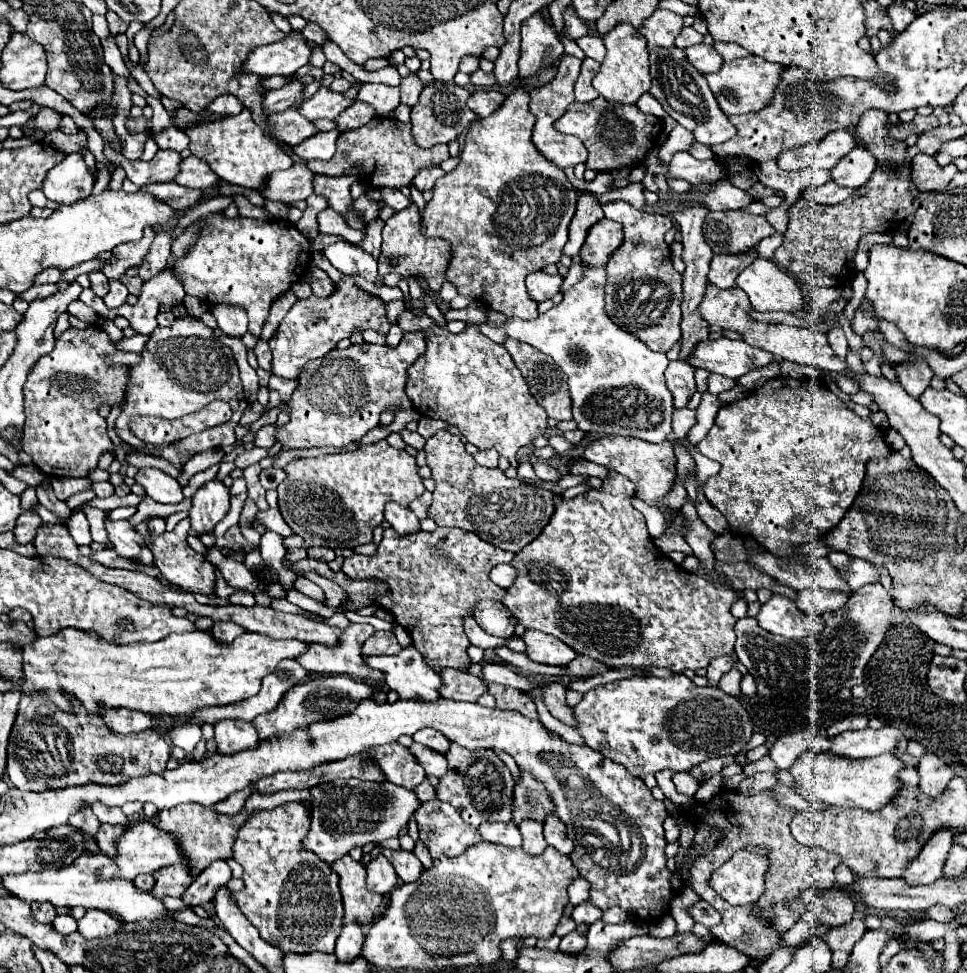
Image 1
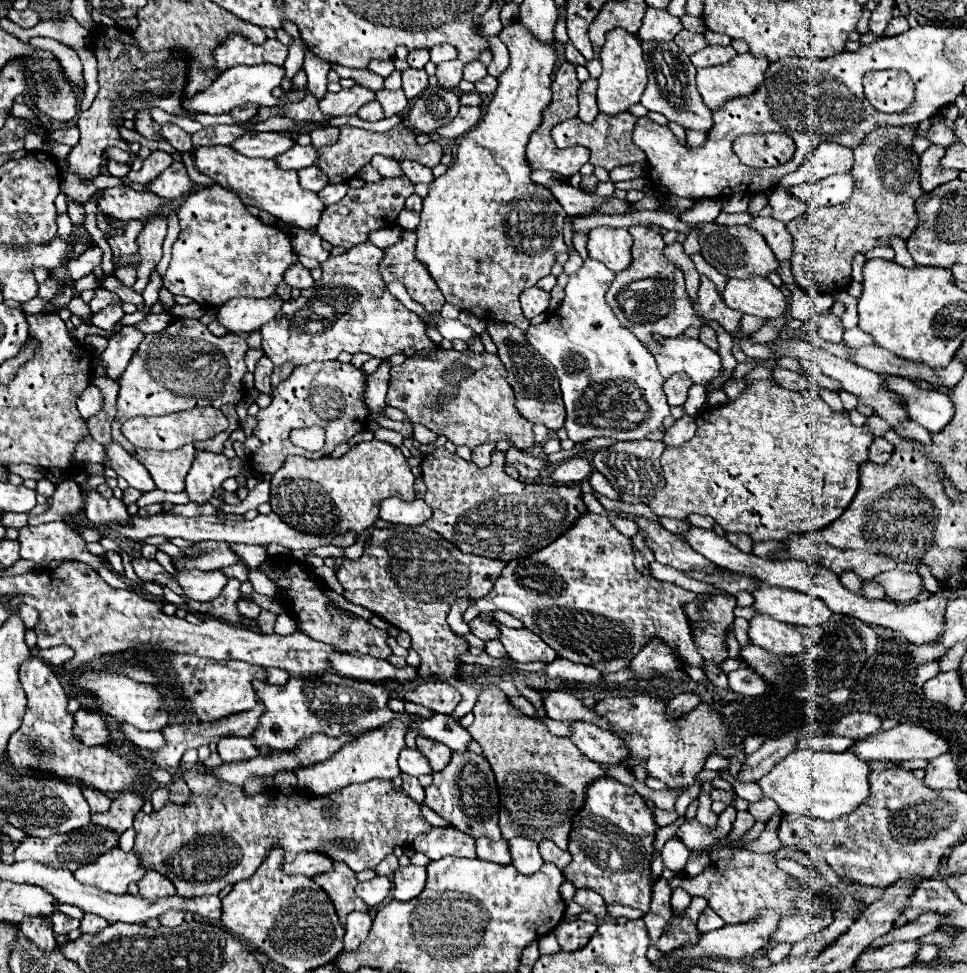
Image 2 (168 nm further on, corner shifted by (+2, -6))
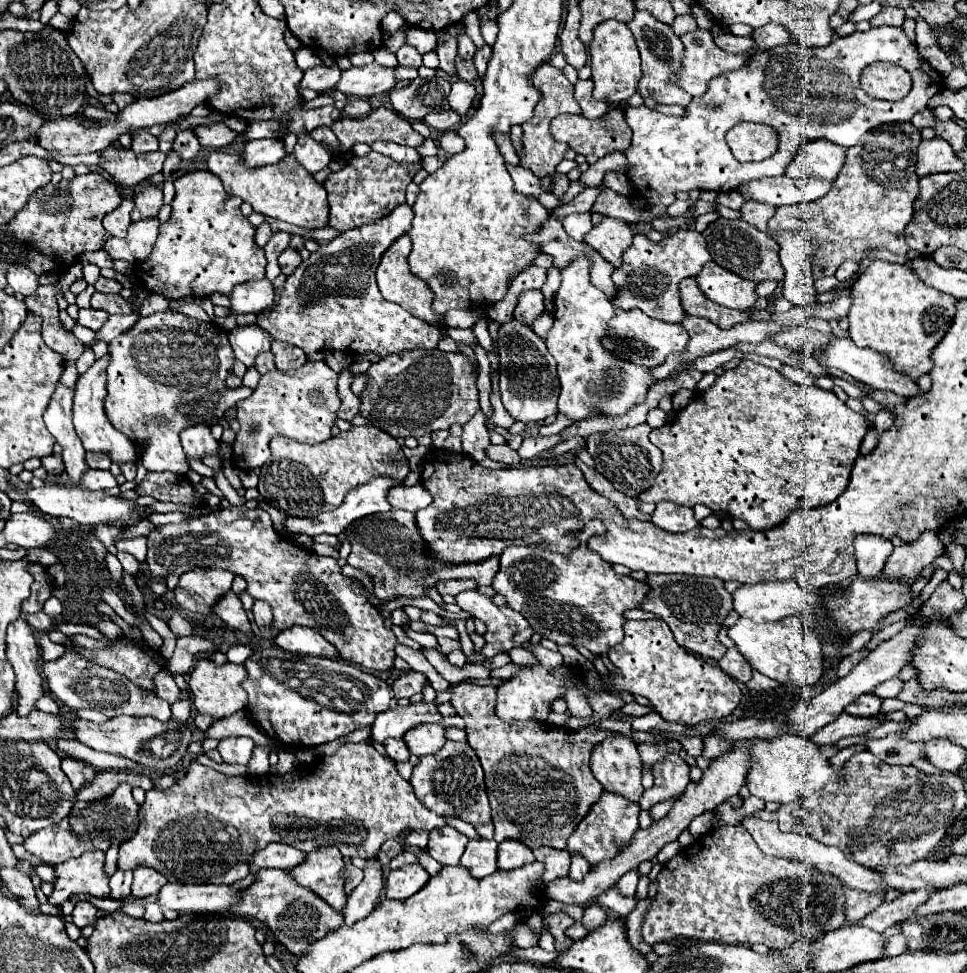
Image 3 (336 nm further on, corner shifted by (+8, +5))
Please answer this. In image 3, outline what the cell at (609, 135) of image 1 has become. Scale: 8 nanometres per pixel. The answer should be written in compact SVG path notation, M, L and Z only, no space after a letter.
M611 109L601 119L587 119L583 115L559 115L551 121L551 135L557 141L573 147L575 153L585 155L587 163L595 163L613 151L625 151L631 145L631 127L627 125L621 109Z

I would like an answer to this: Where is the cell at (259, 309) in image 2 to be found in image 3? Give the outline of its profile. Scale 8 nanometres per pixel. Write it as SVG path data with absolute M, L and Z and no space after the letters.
M265 277L261 281L249 281L237 285L231 295L231 309L235 315L239 313L261 313L263 309L271 307L275 301L275 291L271 281Z

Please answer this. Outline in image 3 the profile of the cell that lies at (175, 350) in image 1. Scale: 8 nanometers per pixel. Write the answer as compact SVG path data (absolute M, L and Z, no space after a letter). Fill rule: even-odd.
M173 311L141 317L131 331L121 333L109 343L107 397L103 407L115 429L125 433L131 441L147 441L141 453L141 463L147 471L171 471L181 475L189 471L179 433L193 423L205 421L187 421L177 409L199 401L207 393L225 389L233 361L227 331ZM159 417L167 417L169 431L165 429L167 425L159 425Z

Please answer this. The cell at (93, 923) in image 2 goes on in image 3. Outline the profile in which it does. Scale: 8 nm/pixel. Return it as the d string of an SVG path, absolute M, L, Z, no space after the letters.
M77 901L71 917L73 917L73 923L77 927L85 927L85 925L89 925L89 923L95 921L95 913L97 913L95 905L91 905L89 901Z

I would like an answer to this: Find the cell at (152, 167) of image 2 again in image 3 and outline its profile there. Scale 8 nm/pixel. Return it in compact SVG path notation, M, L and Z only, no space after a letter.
M141 131L141 133L135 133L133 137L133 143L131 143L131 149L141 155L141 153L151 153L151 151L157 151L159 145L157 145L157 137L147 133L147 131Z

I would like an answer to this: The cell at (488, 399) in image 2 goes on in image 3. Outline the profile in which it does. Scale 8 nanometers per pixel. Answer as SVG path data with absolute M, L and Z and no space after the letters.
M415 349L415 351L403 351L383 357L381 361L373 363L367 369L367 385L363 393L359 395L359 415L363 415L371 425L383 429L391 437L407 439L407 437L423 437L427 433L433 433L437 429L449 429L451 425L459 423L465 425L475 411L479 409L479 393L475 385L477 377L473 373L473 367L469 359L461 353L443 353L439 349Z

